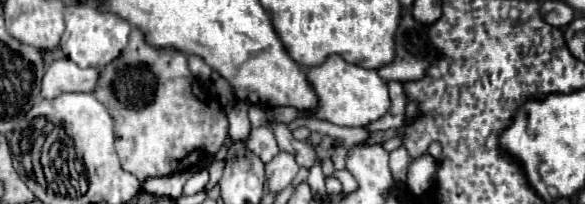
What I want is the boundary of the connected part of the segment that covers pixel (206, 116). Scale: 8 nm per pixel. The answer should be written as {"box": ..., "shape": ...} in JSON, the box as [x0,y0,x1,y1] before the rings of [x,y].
{"box":[95,26,227,180],"shape":[[[133,26],[125,52],[105,66],[95,88],[97,100],[105,104],[115,120],[115,150],[121,160],[121,168],[145,180],[147,176],[169,176],[173,172],[185,172],[203,164],[205,158],[217,154],[227,138],[227,116],[219,102],[205,98],[197,86],[197,78],[187,66],[187,54],[173,48],[155,48],[147,44],[143,32]]]}

